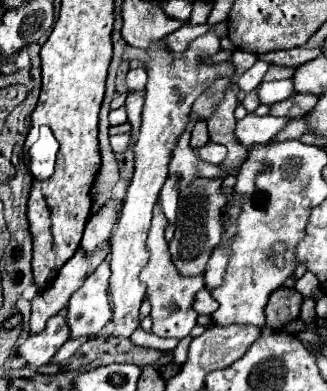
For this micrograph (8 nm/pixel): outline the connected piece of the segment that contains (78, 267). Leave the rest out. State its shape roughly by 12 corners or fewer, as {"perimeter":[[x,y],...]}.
{"perimeter":[[108,248],[90,258],[80,250],[34,296],[30,336],[68,306],[104,262]]}

